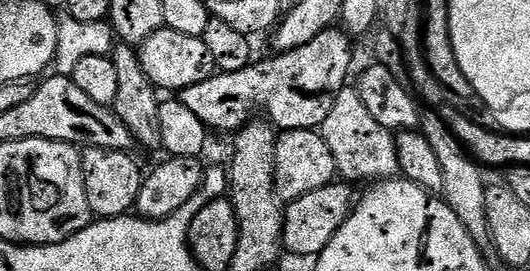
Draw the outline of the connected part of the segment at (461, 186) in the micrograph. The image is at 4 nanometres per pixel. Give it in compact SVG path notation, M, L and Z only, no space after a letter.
M422 111L419 131L427 138L431 150L435 150L435 155L439 158L439 166L443 170L442 195L445 203L453 211L455 218L463 222L463 226L469 231L473 240L488 241L489 227L487 226L487 198L485 197L487 180L481 177L480 170L482 169L478 161L465 151L465 147L457 141L457 135L447 127L445 119L437 112Z

